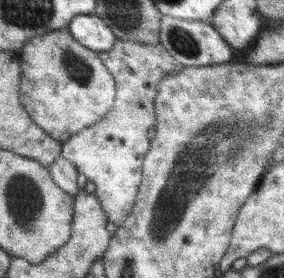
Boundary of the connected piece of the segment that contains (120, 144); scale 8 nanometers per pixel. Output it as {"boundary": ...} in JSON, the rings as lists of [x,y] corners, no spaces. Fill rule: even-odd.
{"boundary":[[[117,39],[113,48],[107,52],[98,52],[106,69],[113,75],[116,84],[115,100],[108,114],[94,125],[81,129],[61,144],[61,155],[75,165],[79,173],[95,184],[95,193],[107,221],[122,225],[132,211],[142,181],[142,164],[151,146],[150,131],[155,126],[155,97],[157,85],[164,76],[178,73],[184,65],[176,61],[161,44],[142,44]]]}

